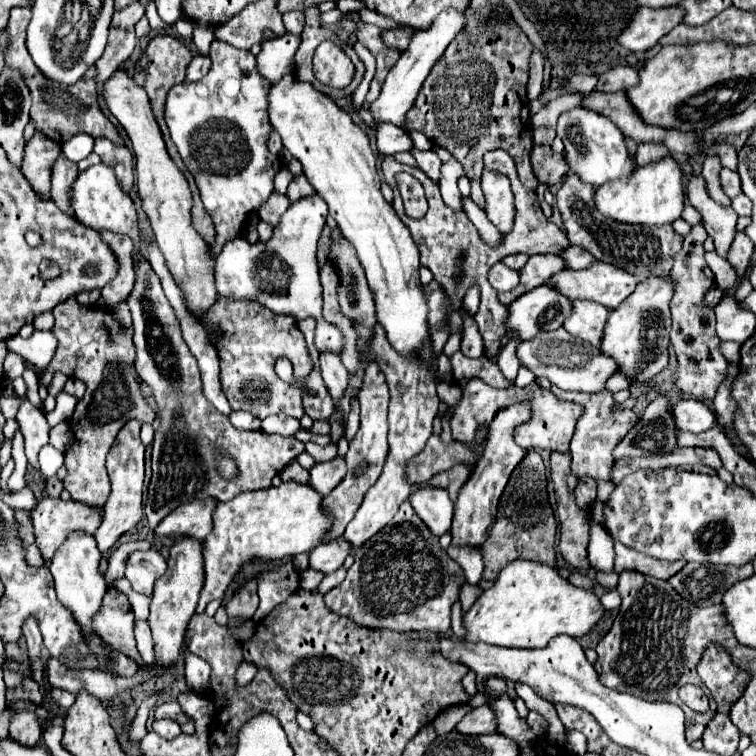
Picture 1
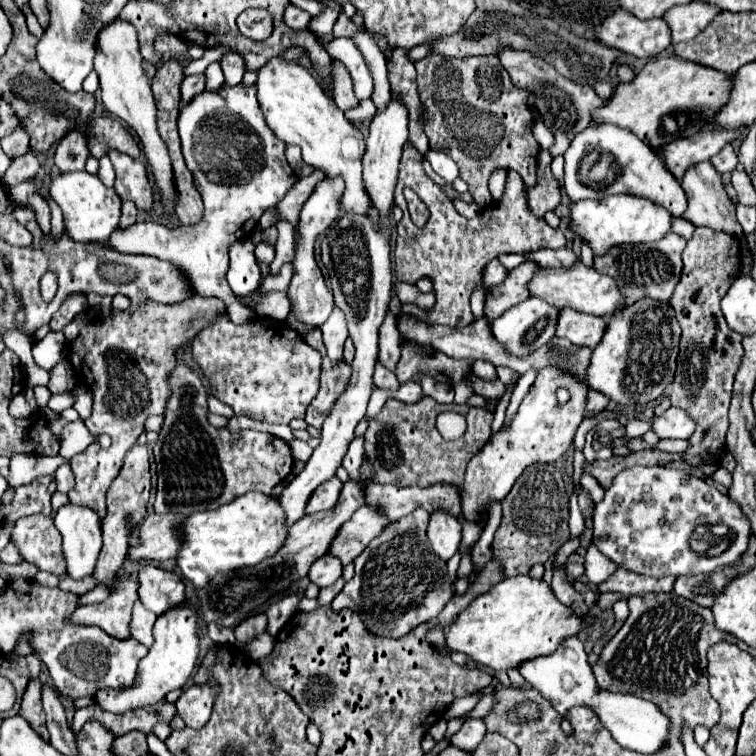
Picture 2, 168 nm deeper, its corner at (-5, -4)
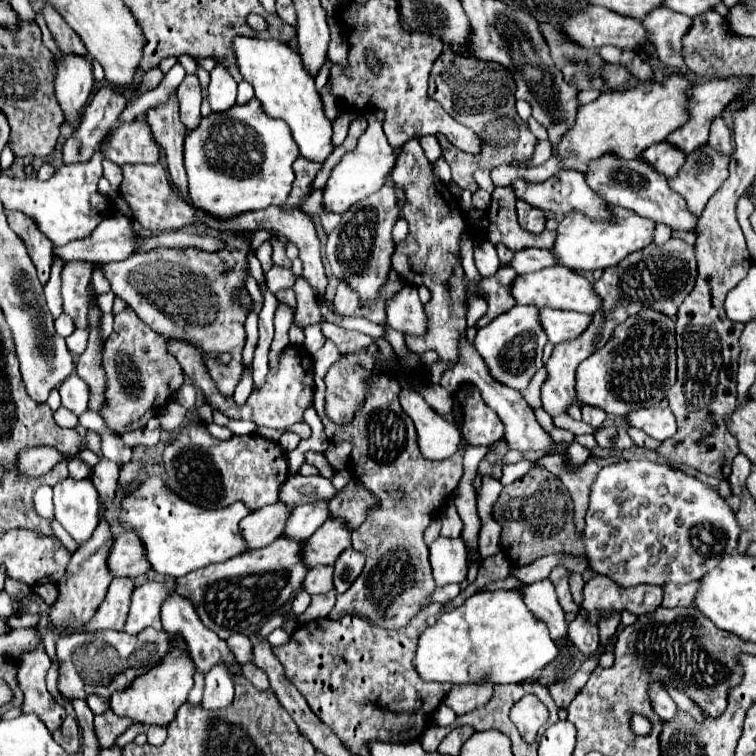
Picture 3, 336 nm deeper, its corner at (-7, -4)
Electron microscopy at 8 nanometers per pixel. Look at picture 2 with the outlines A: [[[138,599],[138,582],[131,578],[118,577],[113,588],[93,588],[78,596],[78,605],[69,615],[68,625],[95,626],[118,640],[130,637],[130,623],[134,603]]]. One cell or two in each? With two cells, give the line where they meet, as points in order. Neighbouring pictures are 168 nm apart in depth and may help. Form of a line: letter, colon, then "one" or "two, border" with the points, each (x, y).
A: two, border (111, 588), (109, 594), (100, 601), (78, 605)

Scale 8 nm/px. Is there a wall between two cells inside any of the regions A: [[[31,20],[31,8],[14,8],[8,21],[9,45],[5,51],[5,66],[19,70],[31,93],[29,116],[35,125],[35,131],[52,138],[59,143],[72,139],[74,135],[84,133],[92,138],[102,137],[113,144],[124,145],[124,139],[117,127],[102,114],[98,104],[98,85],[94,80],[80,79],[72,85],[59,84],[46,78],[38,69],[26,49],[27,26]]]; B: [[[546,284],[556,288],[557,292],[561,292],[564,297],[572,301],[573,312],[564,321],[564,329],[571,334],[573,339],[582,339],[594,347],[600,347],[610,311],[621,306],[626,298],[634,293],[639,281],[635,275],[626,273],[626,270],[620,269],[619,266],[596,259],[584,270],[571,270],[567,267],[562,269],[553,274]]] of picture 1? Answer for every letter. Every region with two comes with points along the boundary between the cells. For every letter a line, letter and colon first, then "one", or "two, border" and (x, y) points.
A: one
B: two, border (572, 301), (578, 298), (593, 300), (605, 305), (610, 310)

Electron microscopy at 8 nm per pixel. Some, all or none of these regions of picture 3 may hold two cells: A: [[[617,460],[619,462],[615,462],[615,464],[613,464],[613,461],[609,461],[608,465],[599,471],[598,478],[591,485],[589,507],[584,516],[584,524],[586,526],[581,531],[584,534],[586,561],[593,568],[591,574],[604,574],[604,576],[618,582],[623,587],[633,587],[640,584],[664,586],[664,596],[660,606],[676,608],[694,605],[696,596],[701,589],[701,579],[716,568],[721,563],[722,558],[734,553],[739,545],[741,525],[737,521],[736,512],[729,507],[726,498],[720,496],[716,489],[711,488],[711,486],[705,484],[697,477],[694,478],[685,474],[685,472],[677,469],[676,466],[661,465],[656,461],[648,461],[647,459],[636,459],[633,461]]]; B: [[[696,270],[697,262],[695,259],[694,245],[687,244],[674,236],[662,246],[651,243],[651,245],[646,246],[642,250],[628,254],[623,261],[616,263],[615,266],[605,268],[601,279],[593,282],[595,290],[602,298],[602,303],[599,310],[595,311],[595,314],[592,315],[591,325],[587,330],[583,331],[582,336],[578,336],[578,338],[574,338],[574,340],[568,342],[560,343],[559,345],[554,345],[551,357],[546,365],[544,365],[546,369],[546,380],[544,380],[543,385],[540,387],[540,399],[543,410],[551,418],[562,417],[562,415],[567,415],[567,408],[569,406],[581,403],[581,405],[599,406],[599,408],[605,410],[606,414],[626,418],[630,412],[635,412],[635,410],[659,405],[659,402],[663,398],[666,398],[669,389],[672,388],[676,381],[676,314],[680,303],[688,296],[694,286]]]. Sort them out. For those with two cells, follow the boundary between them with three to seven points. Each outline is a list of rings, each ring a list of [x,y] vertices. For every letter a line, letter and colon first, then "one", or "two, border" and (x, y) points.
A: two, border (700, 580), (695, 579), (686, 583), (668, 582), (663, 585)
B: two, border (675, 317), (646, 306), (620, 323), (605, 344), (576, 368), (575, 389), (580, 402)

